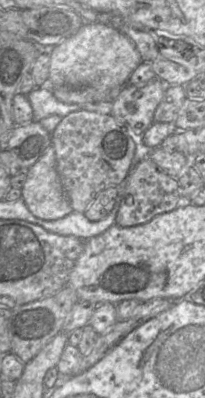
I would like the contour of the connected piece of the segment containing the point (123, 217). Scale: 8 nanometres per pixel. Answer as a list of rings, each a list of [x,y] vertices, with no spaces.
[[[146,157],[135,164],[125,178],[125,187],[116,215],[116,224],[121,227],[144,224],[157,215],[176,209],[181,203],[177,179],[159,171],[154,162]]]

